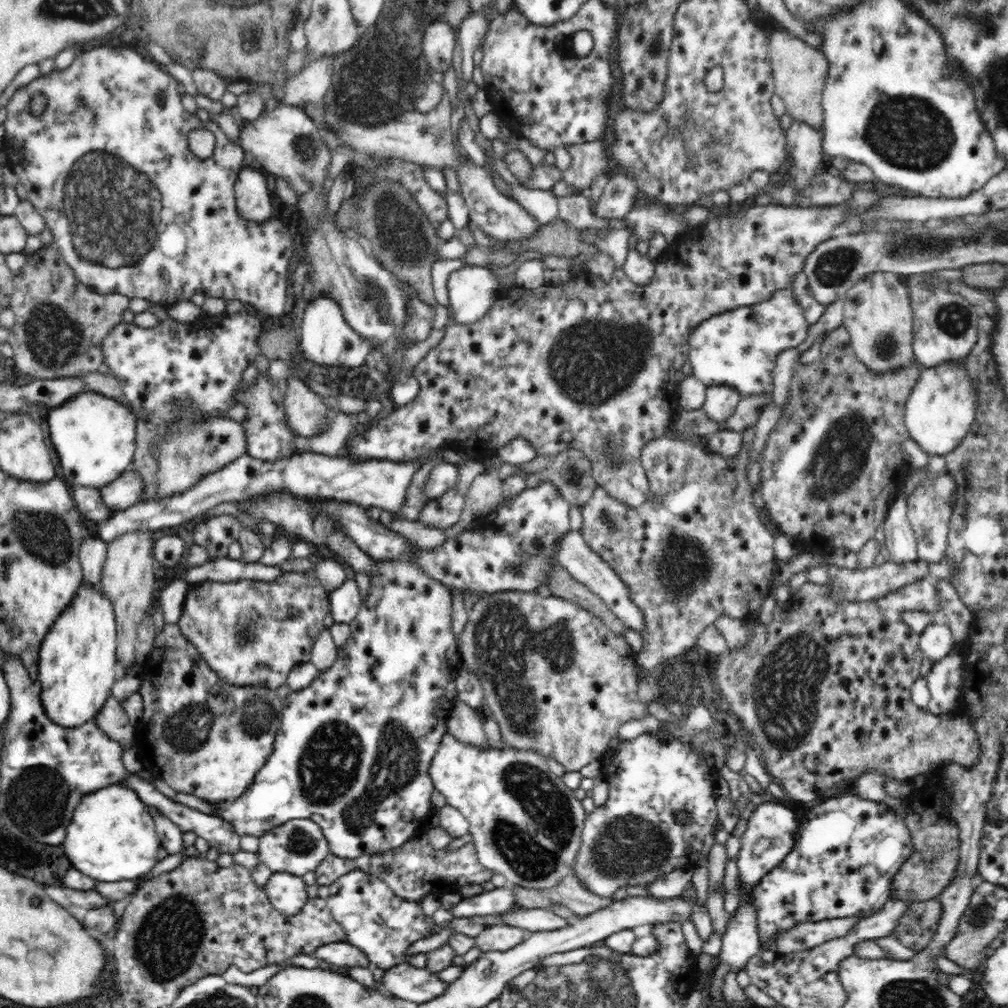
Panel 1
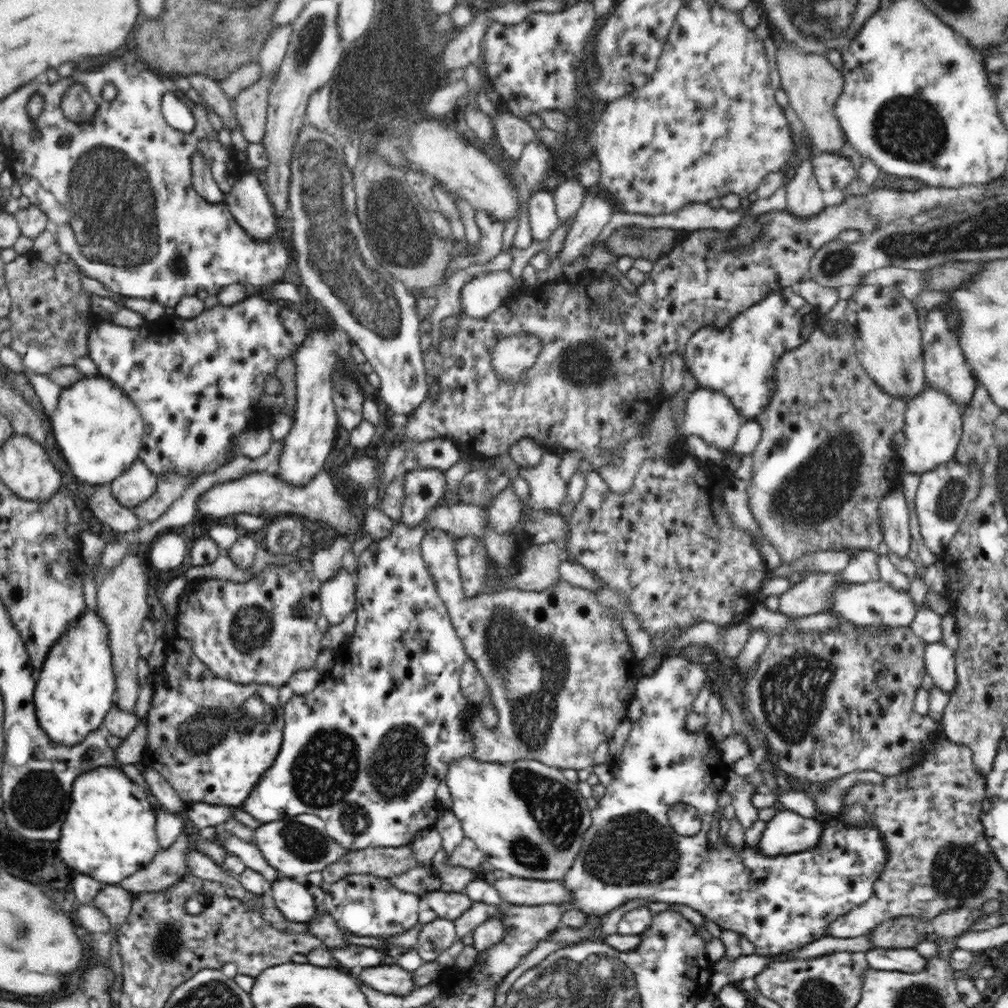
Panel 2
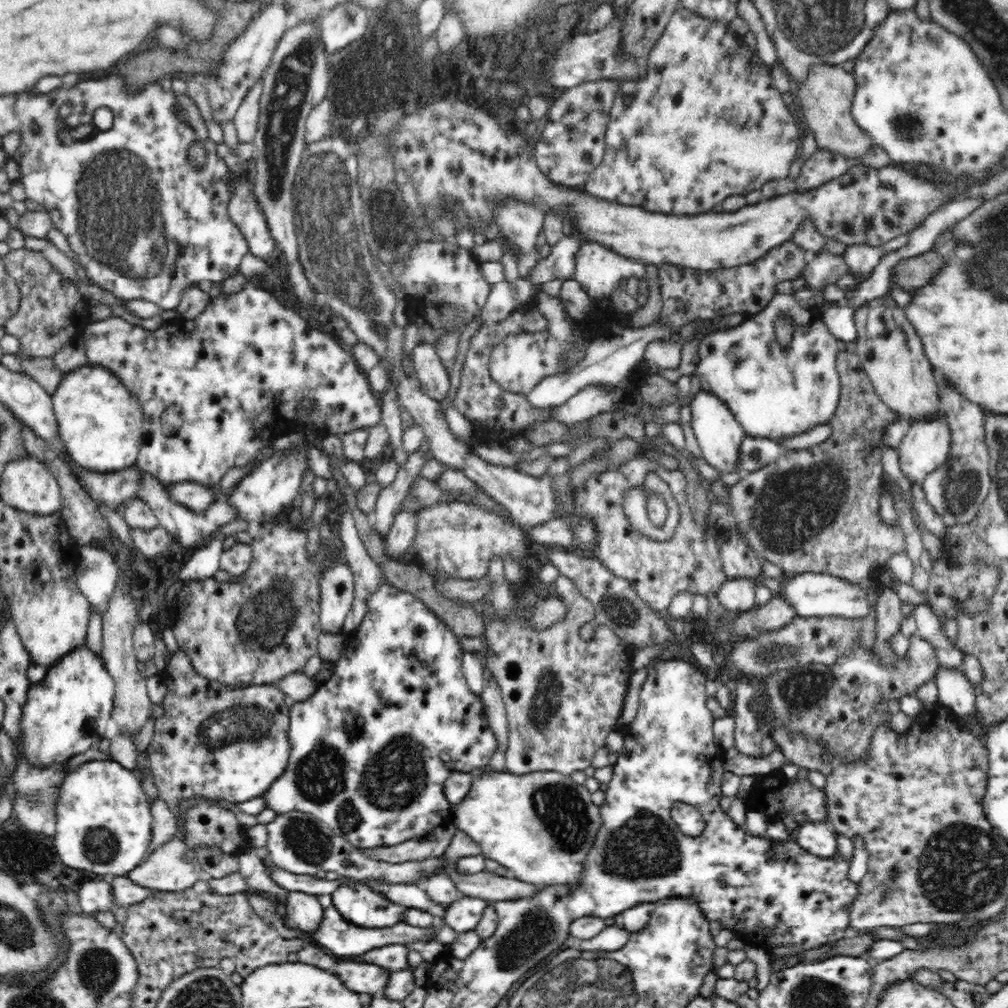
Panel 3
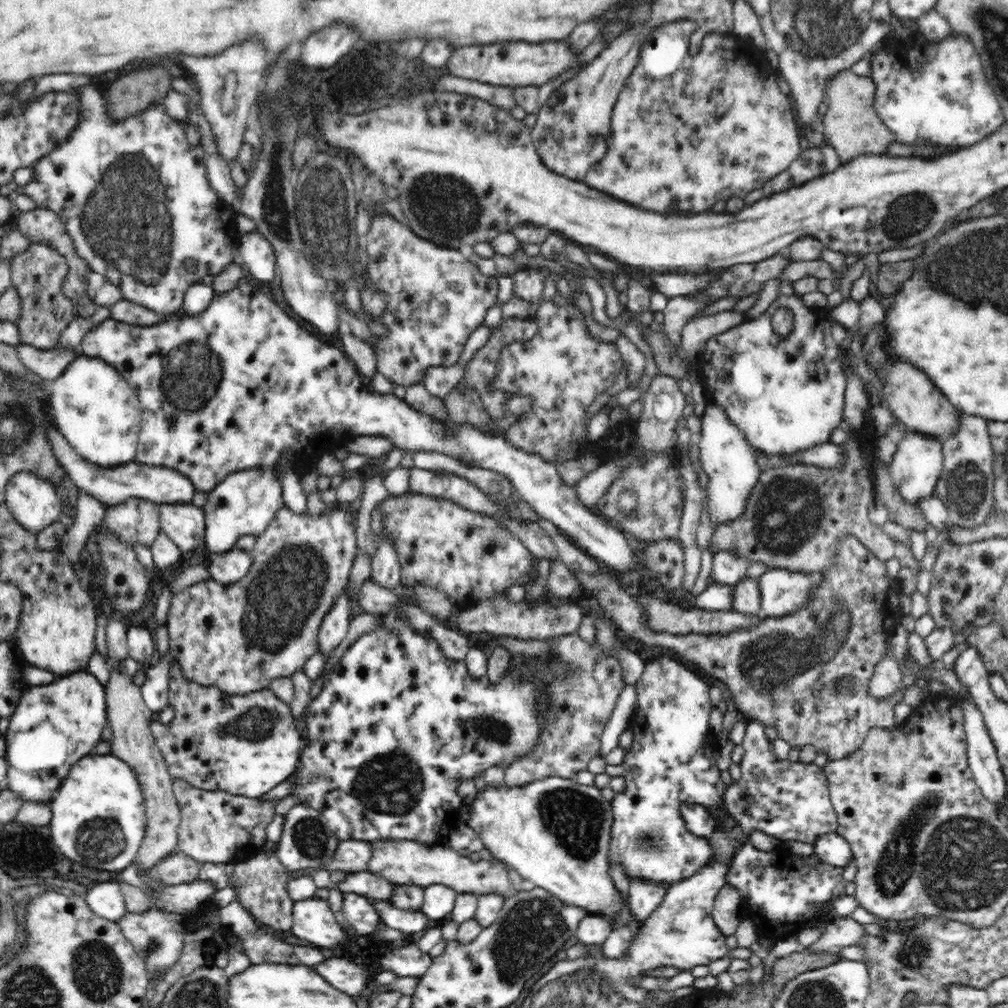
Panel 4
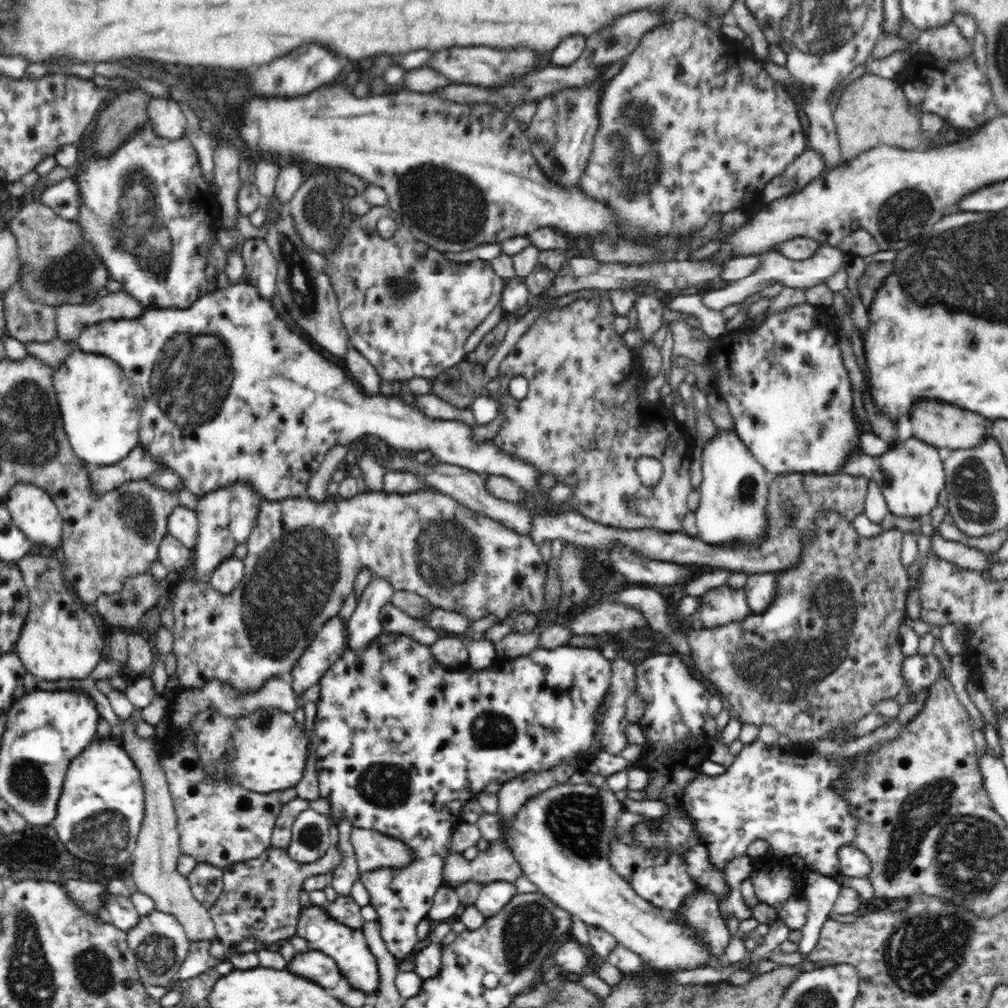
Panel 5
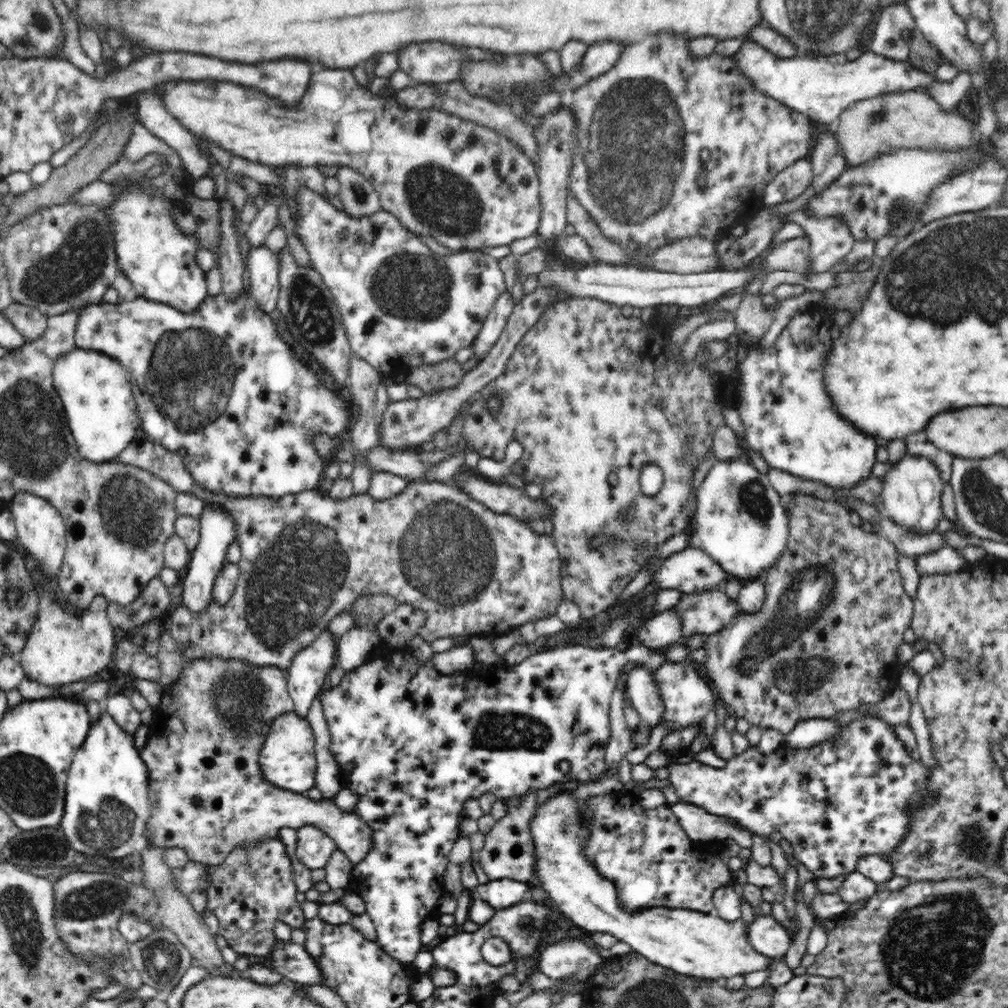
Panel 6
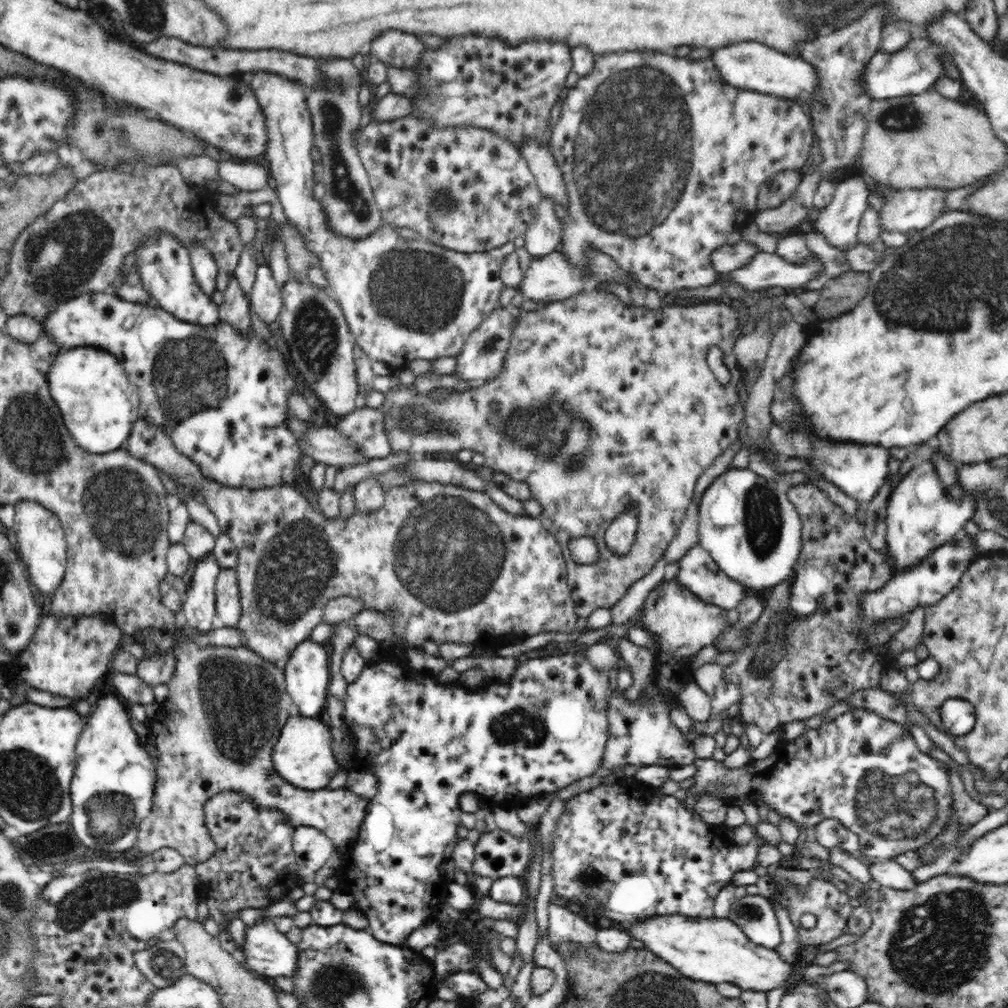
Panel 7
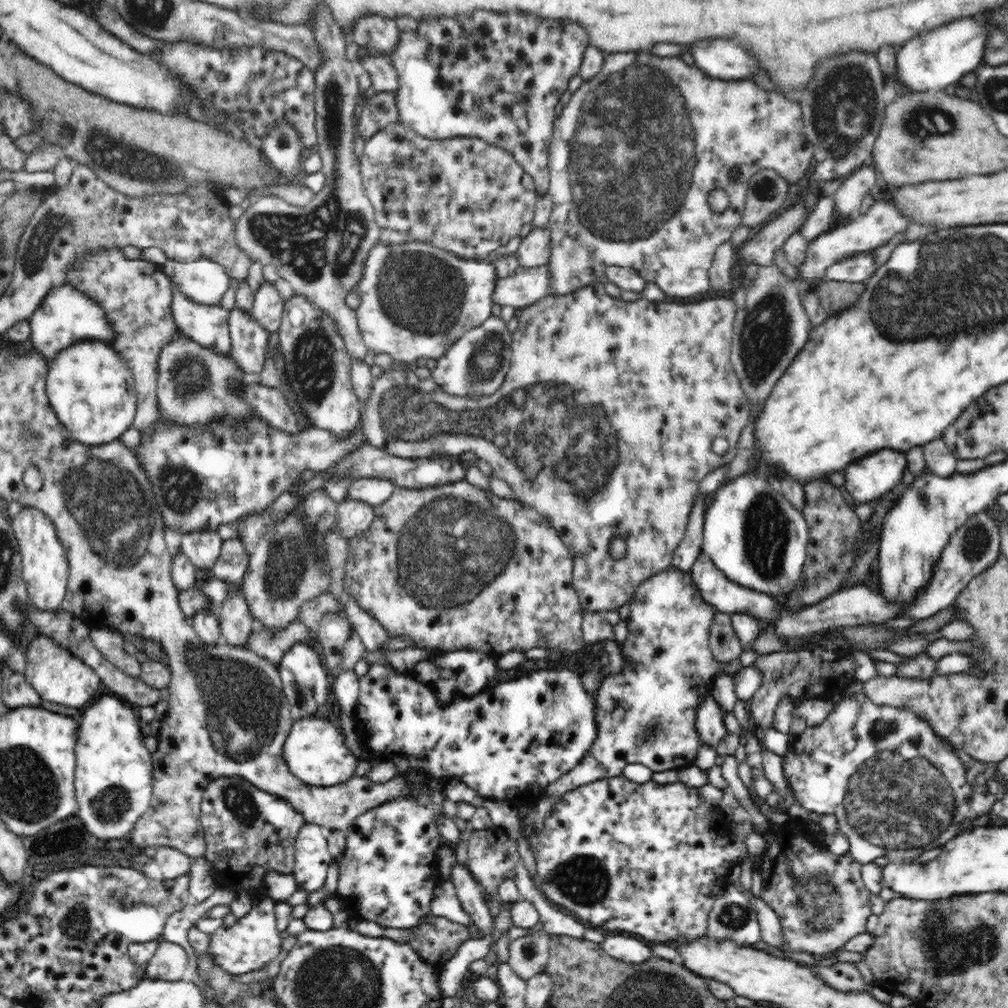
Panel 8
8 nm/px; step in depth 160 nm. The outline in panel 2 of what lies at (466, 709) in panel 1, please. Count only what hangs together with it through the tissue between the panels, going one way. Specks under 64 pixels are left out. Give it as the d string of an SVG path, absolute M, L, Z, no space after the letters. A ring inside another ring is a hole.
M440 529L428 530L423 536L421 556L465 652L490 688L491 702L494 702L499 716L498 726L488 730L477 709L472 712L474 716L467 722L467 729L475 742L473 756L481 761L502 762L504 765L517 760L537 760L560 770L591 768L596 748L609 741L616 726L625 720L635 684L642 675L620 623L604 615L594 593L562 580L544 591L509 589L494 594L477 594L474 598L464 595L455 540Z

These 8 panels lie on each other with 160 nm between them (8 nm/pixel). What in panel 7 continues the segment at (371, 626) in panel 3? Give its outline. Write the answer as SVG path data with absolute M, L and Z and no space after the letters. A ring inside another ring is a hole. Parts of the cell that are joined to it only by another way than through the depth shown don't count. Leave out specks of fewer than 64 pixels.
M564 654L564 656L552 656L552 658L534 658L534 660L528 659L526 664L522 662L522 666L518 665L518 668L514 671L514 674L510 676L510 680L508 680L506 684L501 682L500 684L486 686L486 688L480 686L480 692L472 692L472 690L466 690L466 688L452 688L452 686L442 686L442 684L436 684L436 682L432 682L432 679L430 679L429 675L427 678L416 676L416 673L414 673L413 669L408 665L398 666L398 664L394 664L394 662L389 663L387 659L380 659L364 667L364 670L362 670L360 676L357 676L357 679L353 681L352 684L347 686L347 692L345 693L345 724L348 728L350 728L350 732L352 732L355 756L358 756L358 758L362 758L362 760L366 760L366 762L368 762L368 766L372 768L372 772L378 777L379 787L378 794L375 794L373 798L369 800L369 804L366 807L366 814L363 823L360 824L359 835L356 837L356 840L351 844L349 850L344 856L344 865L341 867L339 874L340 887L338 889L352 894L354 900L353 908L364 913L364 916L366 916L369 922L368 930L376 937L376 940L379 940L381 943L396 944L398 947L406 947L408 935L410 935L416 927L422 926L422 924L425 922L434 919L435 914L441 908L442 903L445 900L446 887L445 882L443 882L443 875L440 872L439 864L445 859L452 858L452 850L456 846L456 838L458 838L456 830L458 830L458 822L461 822L462 814L462 810L460 810L460 806L458 806L458 796L468 792L478 792L478 794L486 794L486 796L494 798L495 801L504 800L504 798L510 798L510 796L518 796L518 794L520 794L523 798L526 798L528 794L538 794L538 792L551 794L558 791L560 788L567 787L568 784L578 782L580 779L594 775L595 772L599 770L599 767L602 766L604 752L607 748L608 715L610 714L607 710L610 706L610 697L614 692L613 672L614 671L612 670L596 671L596 669L590 665L590 662L586 660L584 656L582 656L582 654Z

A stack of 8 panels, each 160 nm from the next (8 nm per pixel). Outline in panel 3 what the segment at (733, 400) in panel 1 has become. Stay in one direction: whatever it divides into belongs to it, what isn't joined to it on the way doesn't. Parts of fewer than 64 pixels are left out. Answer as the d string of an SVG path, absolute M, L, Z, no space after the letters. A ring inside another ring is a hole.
M700 390L687 408L692 410L690 426L701 448L703 459L712 468L718 470L719 474L740 472L737 463L738 455L740 454L740 445L746 438L747 433L744 432L740 423L735 419L728 405L724 404L720 397Z

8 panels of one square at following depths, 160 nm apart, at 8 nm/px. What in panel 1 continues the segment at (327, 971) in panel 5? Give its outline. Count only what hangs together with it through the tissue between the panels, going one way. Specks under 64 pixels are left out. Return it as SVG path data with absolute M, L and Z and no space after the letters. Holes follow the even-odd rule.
M404 962L388 968L377 976L392 997L401 998L417 1005L436 999L447 990L447 983L438 979L426 967L416 968Z

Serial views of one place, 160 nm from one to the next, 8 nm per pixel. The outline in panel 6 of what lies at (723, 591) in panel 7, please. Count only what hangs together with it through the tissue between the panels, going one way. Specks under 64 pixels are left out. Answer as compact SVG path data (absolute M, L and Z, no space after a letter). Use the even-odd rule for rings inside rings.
M692 545L672 554L660 566L656 562L654 580L660 589L678 590L685 594L724 590L730 576L704 550Z

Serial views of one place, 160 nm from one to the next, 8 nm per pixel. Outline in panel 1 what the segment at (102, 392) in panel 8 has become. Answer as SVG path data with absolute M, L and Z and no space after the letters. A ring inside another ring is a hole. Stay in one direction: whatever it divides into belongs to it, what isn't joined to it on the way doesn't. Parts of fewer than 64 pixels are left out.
M84 391L45 411L51 440L60 458L64 482L70 486L103 486L131 466L135 453L137 417L130 407L99 392Z

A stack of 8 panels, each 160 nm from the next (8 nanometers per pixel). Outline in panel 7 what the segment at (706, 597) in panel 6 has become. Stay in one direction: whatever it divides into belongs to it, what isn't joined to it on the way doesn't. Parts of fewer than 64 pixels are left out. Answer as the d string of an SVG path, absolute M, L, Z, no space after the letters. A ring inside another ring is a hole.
M673 579L662 580L659 586L646 597L640 611L642 611L642 618L640 618L638 627L656 635L657 668L650 681L654 690L645 692L643 689L638 696L640 699L632 702L627 699L625 690L614 689L607 710L610 713L608 715L608 740L602 766L594 775L568 784L567 787L554 792L556 795L552 800L567 801L575 795L587 792L605 782L614 769L622 768L625 764L639 767L656 765L675 769L688 766L697 759L692 742L672 723L670 711L680 705L678 695L683 686L687 687L687 684L694 680L693 670L689 667L691 659L702 648L709 644L712 645L721 635L720 632L726 624L726 610L693 595L688 588L681 587L677 579Z

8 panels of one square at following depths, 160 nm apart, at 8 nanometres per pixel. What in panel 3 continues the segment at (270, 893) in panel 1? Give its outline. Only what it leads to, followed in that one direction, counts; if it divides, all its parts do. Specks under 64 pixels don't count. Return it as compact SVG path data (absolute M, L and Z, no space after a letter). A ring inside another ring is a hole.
M294 891L289 892L288 900L283 905L283 914L288 924L300 929L309 938L313 938L323 919L325 908L318 899L318 895Z

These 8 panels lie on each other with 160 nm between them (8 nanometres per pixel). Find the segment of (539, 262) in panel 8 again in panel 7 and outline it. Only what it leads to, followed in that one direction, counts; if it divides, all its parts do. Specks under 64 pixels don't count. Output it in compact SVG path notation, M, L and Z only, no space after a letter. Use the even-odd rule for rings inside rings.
M543 197L524 234L524 248L533 259L539 259L558 250L562 232L561 222L554 212L554 204L550 198Z

